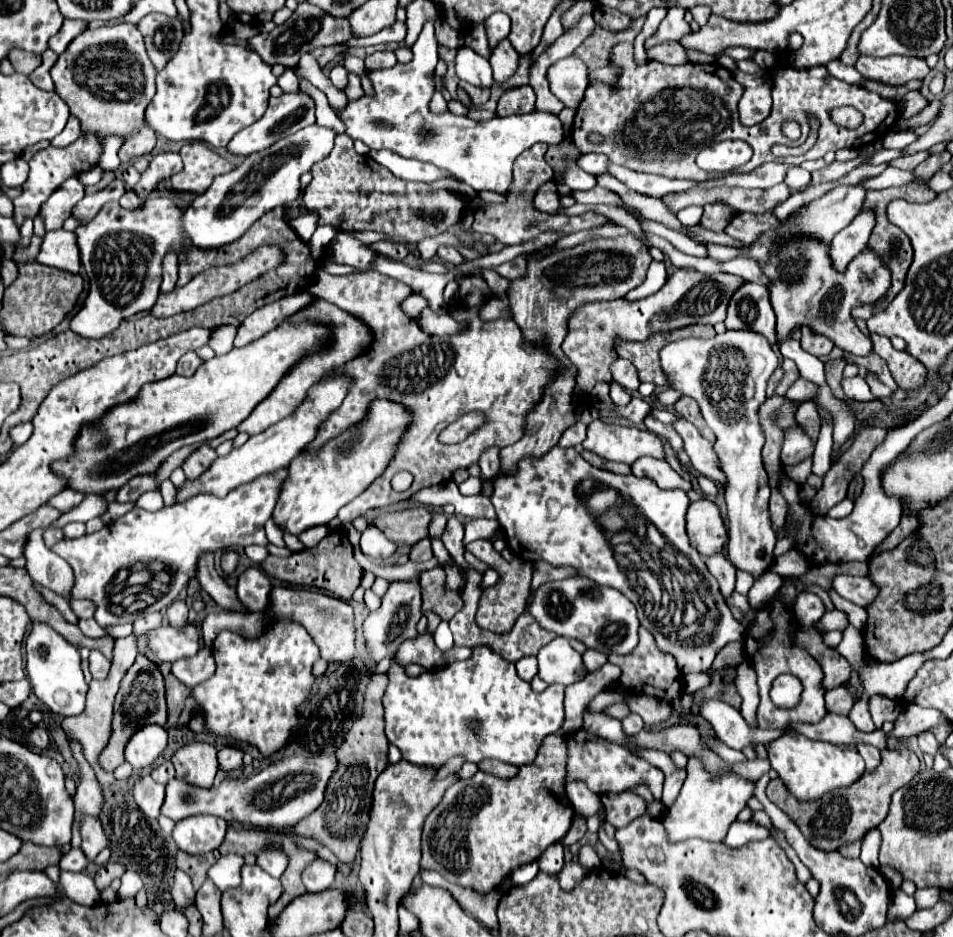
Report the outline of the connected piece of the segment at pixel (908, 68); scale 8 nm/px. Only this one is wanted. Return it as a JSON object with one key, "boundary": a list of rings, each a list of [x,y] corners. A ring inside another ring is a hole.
{"boundary":[[[860,56],[856,62],[856,70],[864,78],[876,78],[888,84],[908,84],[910,80],[924,80],[930,68],[922,58],[908,58],[908,56],[888,56],[888,58],[874,58],[874,56]]]}

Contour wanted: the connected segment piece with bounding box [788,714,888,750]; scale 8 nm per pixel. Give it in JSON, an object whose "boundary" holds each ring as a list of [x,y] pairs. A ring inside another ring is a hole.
{"boundary":[[[828,714],[818,724],[788,724],[790,728],[798,728],[804,736],[812,740],[824,740],[838,746],[856,746],[856,744],[872,744],[880,750],[888,748],[888,738],[884,730],[874,732],[862,732],[858,730],[848,716],[840,714]]]}

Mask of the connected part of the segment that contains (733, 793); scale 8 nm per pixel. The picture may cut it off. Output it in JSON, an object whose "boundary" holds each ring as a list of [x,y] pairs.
{"boundary":[[[696,758],[688,760],[688,778],[676,798],[676,802],[666,810],[662,818],[666,836],[670,842],[680,842],[688,838],[704,838],[704,840],[724,840],[728,826],[736,820],[738,812],[746,806],[746,800],[754,794],[754,784],[736,776],[714,776],[702,768]]]}

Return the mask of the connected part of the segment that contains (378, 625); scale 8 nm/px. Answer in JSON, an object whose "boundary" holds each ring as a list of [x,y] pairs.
{"boundary":[[[394,580],[388,586],[388,592],[382,598],[382,606],[376,612],[370,612],[370,616],[364,622],[364,636],[366,636],[366,644],[372,650],[372,658],[374,662],[380,662],[384,656],[392,654],[398,650],[398,646],[408,640],[414,638],[416,632],[416,622],[422,616],[422,590],[420,590],[420,582],[414,580]]]}

